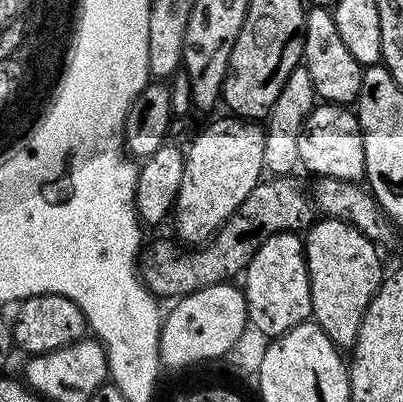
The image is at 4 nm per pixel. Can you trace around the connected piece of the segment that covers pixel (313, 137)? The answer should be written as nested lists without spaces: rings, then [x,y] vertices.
[[[341,104],[314,106],[299,136],[299,156],[301,166],[309,169],[310,175],[361,182],[365,176],[365,153],[356,113]]]

